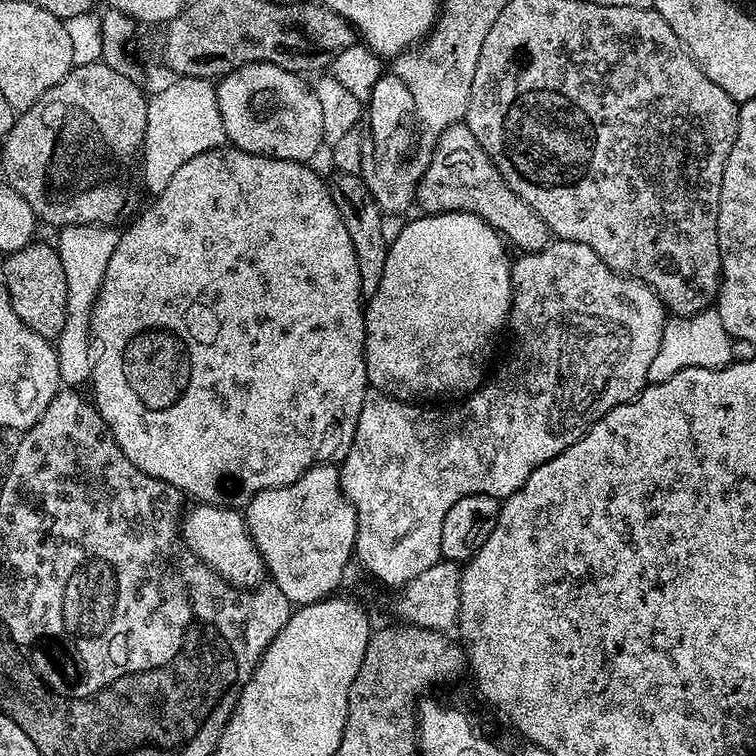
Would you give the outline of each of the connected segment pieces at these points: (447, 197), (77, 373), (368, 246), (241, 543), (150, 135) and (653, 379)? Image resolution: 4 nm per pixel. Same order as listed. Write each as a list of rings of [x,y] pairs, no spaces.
[[[452,122],[440,132],[437,146],[433,150],[431,162],[423,174],[416,190],[415,201],[420,210],[427,215],[444,212],[472,213],[482,217],[487,224],[491,225],[499,234],[521,253],[540,252],[553,239],[552,231],[538,218],[536,211],[531,208],[522,198],[518,198],[514,190],[510,189],[508,183],[502,178],[501,172],[494,166],[493,160],[470,131],[467,123]]]
[[[66,224],[59,232],[60,237],[54,240],[54,247],[62,258],[62,270],[66,270],[66,322],[54,341],[58,374],[61,385],[87,385],[92,379],[92,345],[88,339],[90,318],[110,254],[114,254],[114,246],[118,246],[120,241],[120,232],[106,224]]]
[[[337,171],[333,180],[327,181],[328,192],[334,198],[334,206],[338,206],[338,214],[342,214],[342,223],[350,233],[350,242],[354,242],[354,254],[358,258],[358,274],[360,275],[361,297],[371,298],[378,290],[378,282],[382,282],[382,270],[386,270],[386,254],[389,237],[384,237],[385,213],[381,211],[376,200],[371,196],[362,176],[354,173]]]
[[[196,502],[191,506],[193,508],[189,512],[187,509],[183,513],[180,526],[184,545],[229,584],[245,590],[257,587],[265,579],[266,569],[260,551],[248,533],[243,515],[235,508],[219,508],[213,504]]]
[[[182,76],[173,81],[173,84],[148,96],[146,134],[138,172],[140,168],[144,184],[152,194],[166,190],[170,178],[174,178],[174,173],[186,162],[190,162],[190,158],[198,158],[198,154],[206,154],[226,144],[213,81],[193,76]]]
[[[715,307],[703,308],[693,316],[672,316],[665,319],[658,354],[654,354],[654,362],[650,362],[648,383],[666,382],[674,374],[678,374],[678,370],[687,368],[725,368],[733,363],[732,342],[733,339],[728,335],[726,326],[722,326],[722,318]]]

